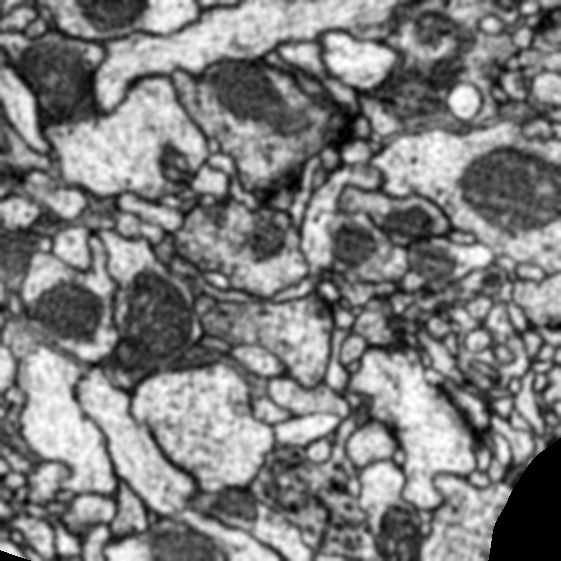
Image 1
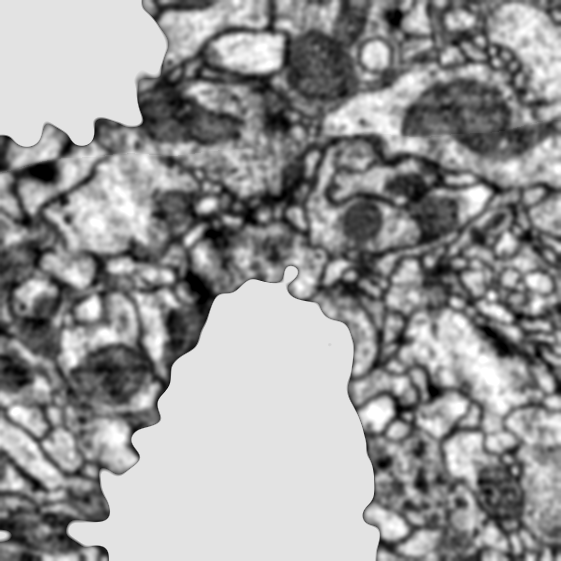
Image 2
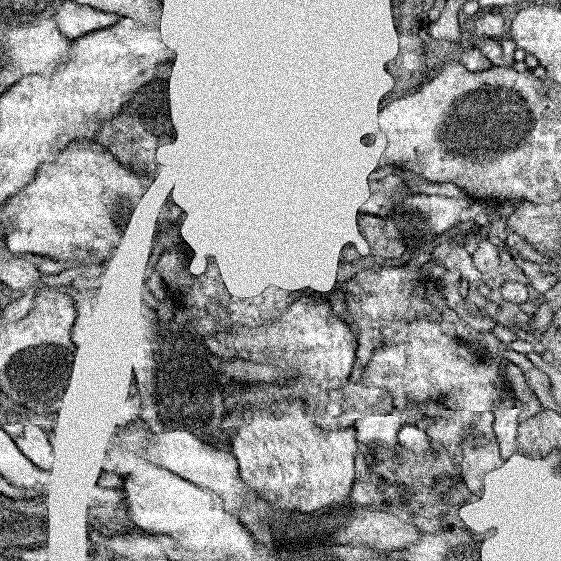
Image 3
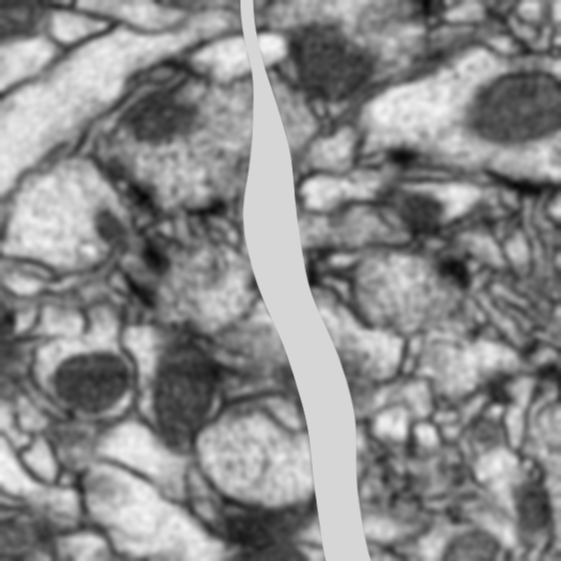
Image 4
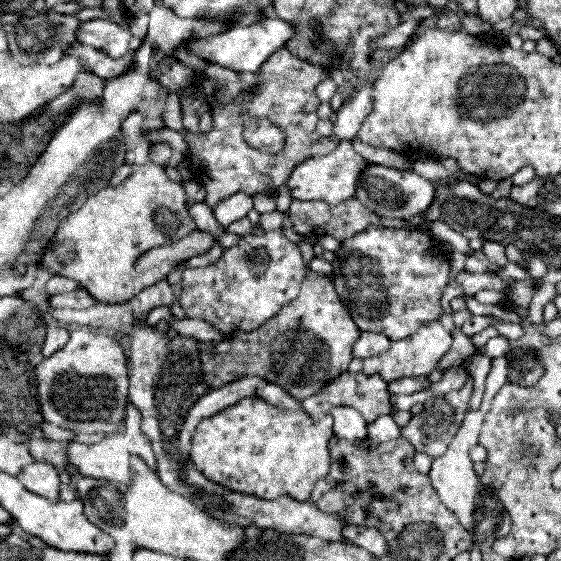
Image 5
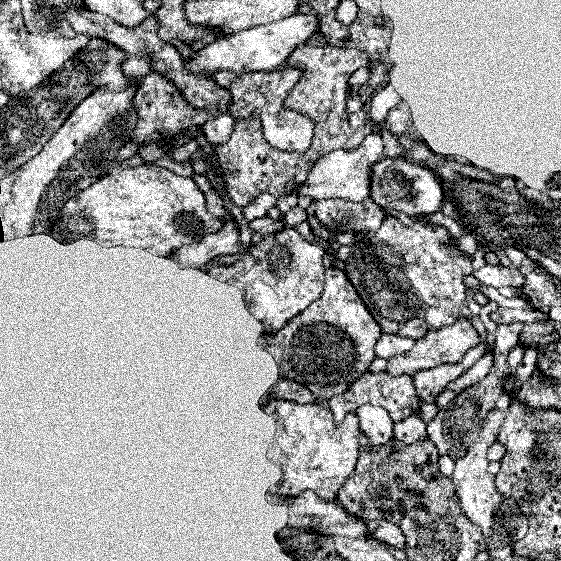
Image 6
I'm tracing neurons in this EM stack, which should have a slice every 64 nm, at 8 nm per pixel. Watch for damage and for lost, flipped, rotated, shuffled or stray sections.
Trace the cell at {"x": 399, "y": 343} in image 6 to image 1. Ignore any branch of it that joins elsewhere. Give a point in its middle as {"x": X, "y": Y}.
{"x": 355, "y": 345}

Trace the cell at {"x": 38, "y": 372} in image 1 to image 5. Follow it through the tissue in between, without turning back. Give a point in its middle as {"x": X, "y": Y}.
{"x": 149, "y": 516}

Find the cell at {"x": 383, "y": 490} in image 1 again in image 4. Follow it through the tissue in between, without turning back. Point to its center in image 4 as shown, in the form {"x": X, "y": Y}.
{"x": 499, "y": 471}

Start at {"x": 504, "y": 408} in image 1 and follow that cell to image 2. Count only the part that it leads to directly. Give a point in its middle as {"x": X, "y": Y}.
{"x": 531, "y": 326}

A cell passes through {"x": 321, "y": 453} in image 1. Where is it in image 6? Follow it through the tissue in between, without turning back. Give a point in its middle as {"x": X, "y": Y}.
{"x": 413, "y": 429}

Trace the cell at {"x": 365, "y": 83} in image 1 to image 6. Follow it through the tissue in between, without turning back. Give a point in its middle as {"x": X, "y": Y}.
{"x": 255, "y": 49}

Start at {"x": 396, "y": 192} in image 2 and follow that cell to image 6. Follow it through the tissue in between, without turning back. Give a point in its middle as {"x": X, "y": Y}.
{"x": 349, "y": 176}

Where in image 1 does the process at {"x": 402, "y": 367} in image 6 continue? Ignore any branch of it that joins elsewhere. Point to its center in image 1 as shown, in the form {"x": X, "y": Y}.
{"x": 436, "y": 436}

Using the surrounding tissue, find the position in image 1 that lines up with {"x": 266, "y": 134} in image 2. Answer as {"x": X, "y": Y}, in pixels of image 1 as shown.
{"x": 335, "y": 142}

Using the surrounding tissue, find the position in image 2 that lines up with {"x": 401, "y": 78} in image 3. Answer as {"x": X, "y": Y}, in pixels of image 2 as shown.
{"x": 365, "y": 70}

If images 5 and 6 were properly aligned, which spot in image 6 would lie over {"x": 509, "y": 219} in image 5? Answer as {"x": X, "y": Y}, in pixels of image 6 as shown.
{"x": 526, "y": 221}

